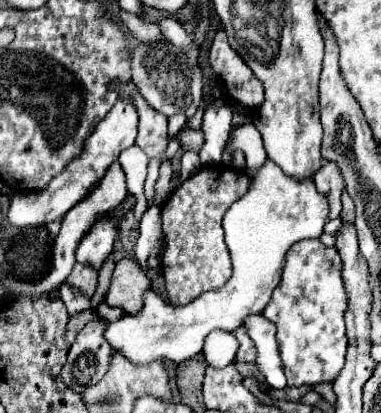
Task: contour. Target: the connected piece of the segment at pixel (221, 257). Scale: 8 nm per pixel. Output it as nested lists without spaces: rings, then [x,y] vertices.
[[[211,166],[201,168],[169,196],[169,200],[161,208],[165,232],[163,278],[169,302],[179,306],[189,304],[203,292],[221,288],[229,280],[231,258],[223,242],[221,220],[227,208],[237,202],[247,188],[247,174],[227,166]]]

